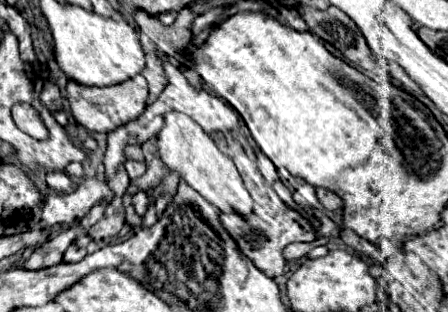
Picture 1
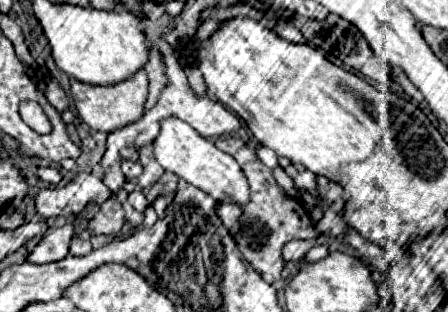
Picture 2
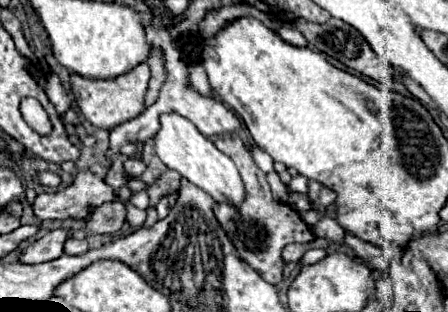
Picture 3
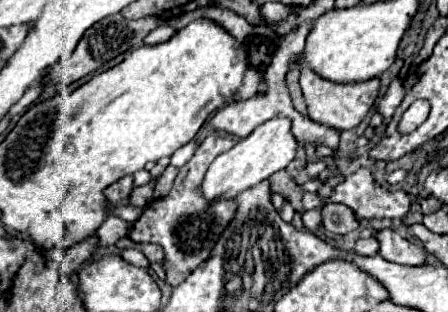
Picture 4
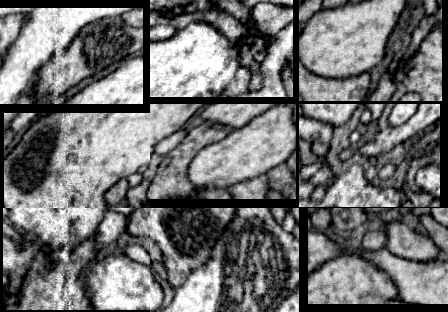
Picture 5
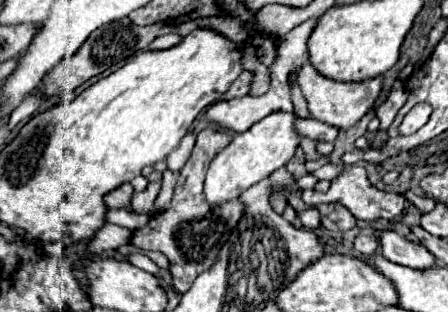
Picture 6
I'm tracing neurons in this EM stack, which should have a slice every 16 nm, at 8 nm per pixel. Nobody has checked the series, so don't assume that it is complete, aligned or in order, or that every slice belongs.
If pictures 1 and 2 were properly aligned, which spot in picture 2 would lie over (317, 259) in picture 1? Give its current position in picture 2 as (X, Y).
(316, 261)

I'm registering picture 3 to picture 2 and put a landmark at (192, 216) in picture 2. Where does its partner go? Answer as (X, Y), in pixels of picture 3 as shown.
(193, 215)

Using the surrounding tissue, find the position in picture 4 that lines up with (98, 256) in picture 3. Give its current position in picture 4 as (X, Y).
(345, 258)

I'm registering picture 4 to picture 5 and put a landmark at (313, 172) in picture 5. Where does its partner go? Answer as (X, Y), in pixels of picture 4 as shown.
(318, 170)

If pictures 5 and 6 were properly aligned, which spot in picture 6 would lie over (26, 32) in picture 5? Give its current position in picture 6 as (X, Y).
(37, 42)

